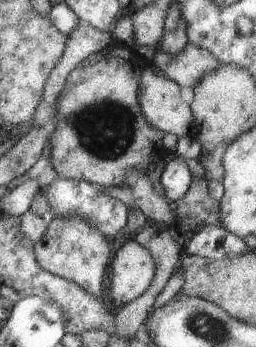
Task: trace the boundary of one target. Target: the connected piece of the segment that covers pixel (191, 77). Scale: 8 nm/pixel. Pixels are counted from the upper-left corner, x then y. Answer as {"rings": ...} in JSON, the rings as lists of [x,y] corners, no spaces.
{"rings":[[[187,43],[176,55],[156,47],[151,64],[180,87],[193,88],[201,80],[202,74],[215,70],[220,62],[206,49]]]}

